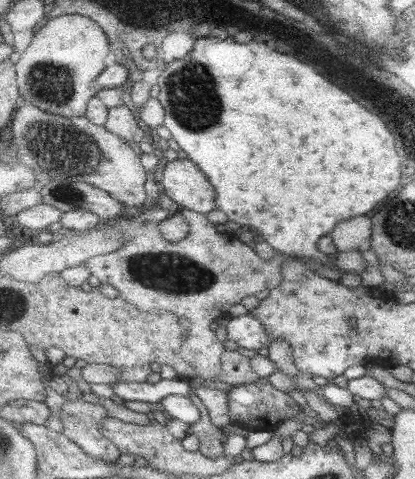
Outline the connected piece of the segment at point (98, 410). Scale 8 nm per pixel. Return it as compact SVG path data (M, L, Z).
M80 398L68 400L62 408L65 423L63 434L76 442L89 456L105 462L115 462L122 450L102 434L100 422L106 418L107 410L99 403L84 402Z

